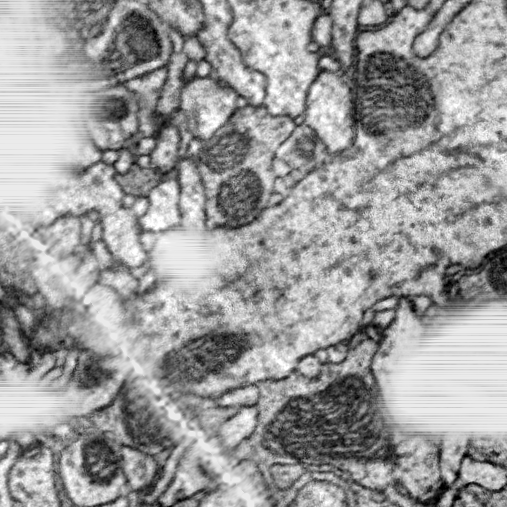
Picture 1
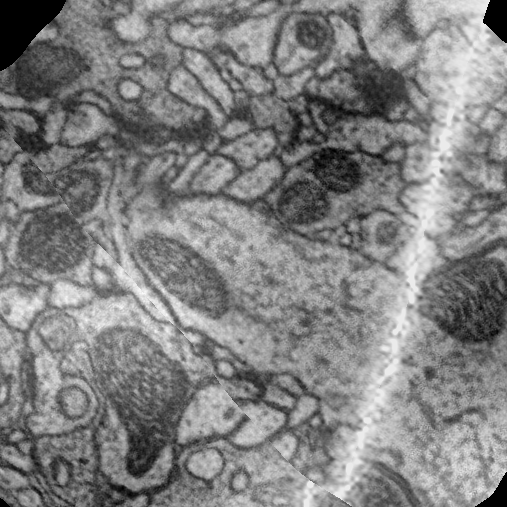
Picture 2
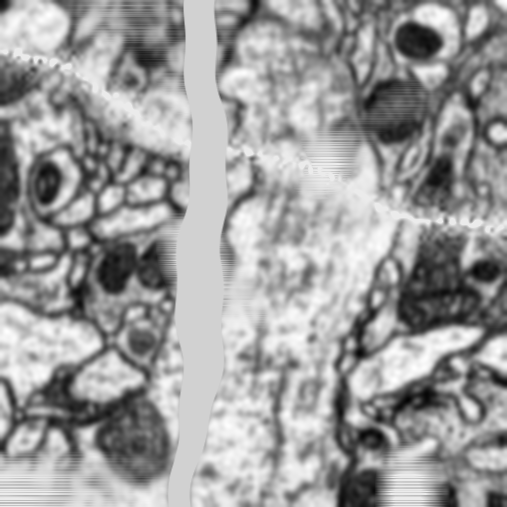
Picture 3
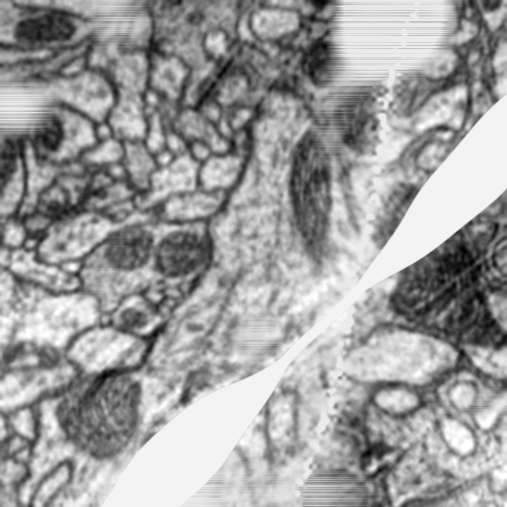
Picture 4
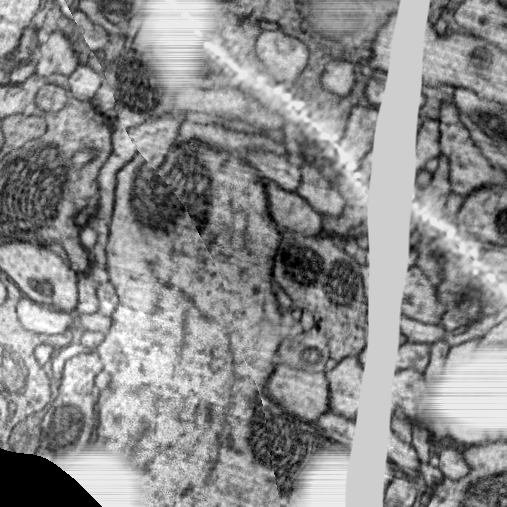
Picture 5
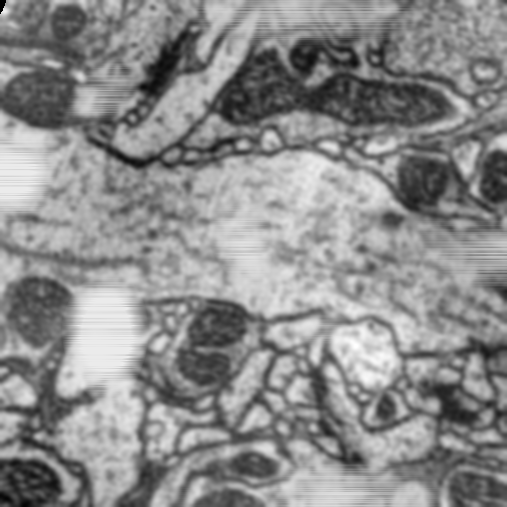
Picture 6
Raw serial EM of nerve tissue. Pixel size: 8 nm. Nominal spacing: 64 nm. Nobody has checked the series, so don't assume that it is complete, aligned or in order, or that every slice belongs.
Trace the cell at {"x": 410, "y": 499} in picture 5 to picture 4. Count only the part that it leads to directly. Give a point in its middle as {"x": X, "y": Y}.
{"x": 24, "y": 423}

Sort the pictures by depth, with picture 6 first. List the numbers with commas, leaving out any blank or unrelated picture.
6, 3, 1, 4, 2, 5

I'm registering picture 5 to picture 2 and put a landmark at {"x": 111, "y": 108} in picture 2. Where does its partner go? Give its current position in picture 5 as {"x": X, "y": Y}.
{"x": 310, "y": 71}

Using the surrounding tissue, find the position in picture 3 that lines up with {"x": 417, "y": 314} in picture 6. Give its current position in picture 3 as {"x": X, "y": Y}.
{"x": 259, "y": 77}

